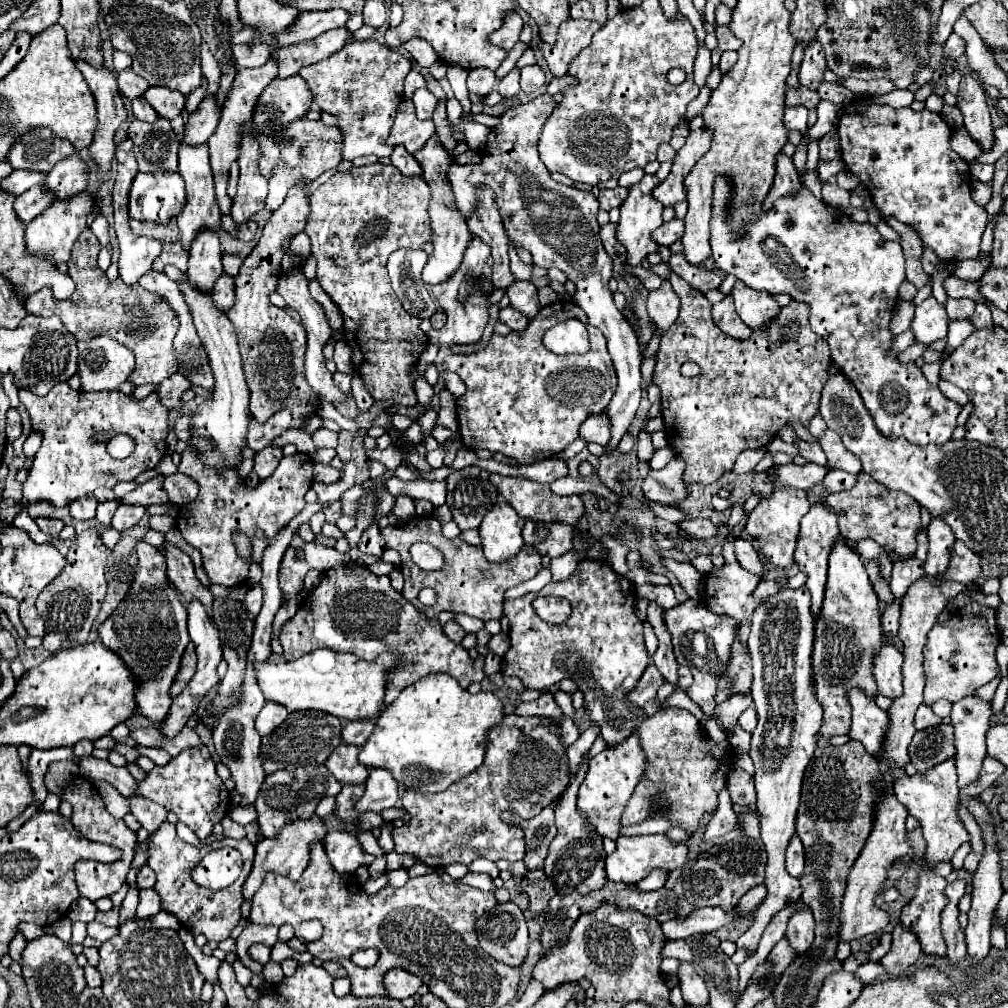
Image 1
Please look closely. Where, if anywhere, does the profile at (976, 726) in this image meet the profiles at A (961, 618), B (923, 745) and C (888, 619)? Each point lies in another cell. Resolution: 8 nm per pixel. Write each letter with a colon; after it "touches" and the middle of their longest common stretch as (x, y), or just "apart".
A: touches (963, 697)
B: touches (954, 739)
C: apart

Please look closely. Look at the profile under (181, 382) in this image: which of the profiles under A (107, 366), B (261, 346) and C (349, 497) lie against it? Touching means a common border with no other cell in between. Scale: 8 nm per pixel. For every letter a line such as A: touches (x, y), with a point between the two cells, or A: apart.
A: apart
B: apart
C: apart

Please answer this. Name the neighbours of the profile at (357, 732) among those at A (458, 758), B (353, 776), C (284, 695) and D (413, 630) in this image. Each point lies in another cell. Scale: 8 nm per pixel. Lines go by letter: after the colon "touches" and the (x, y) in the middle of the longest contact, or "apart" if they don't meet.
A: touches (370, 734)
B: touches (351, 744)
C: touches (359, 719)
D: apart

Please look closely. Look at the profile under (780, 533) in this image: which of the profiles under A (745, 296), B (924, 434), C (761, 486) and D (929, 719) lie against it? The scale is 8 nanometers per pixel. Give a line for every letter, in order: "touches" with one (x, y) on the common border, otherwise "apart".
A: apart
B: apart
C: touches (768, 497)
D: apart

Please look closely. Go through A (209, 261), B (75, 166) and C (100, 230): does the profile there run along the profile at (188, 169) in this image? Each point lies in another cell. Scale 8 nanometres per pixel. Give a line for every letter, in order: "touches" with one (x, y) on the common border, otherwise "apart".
A: touches (197, 231)
B: apart
C: apart

